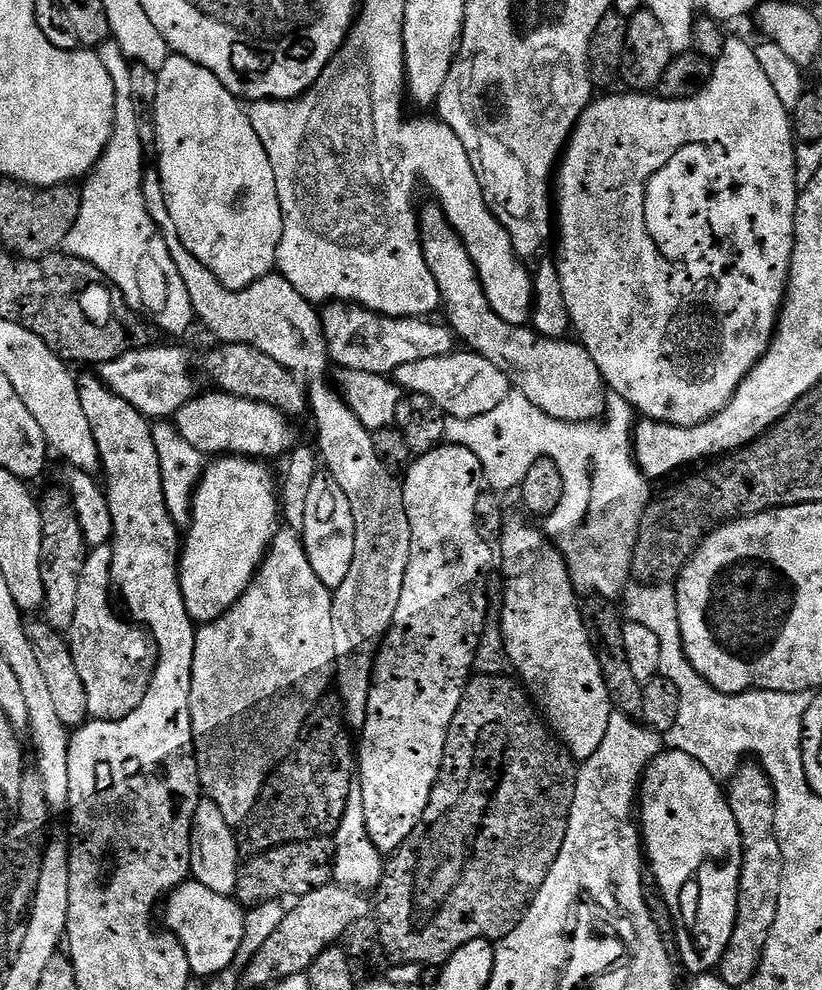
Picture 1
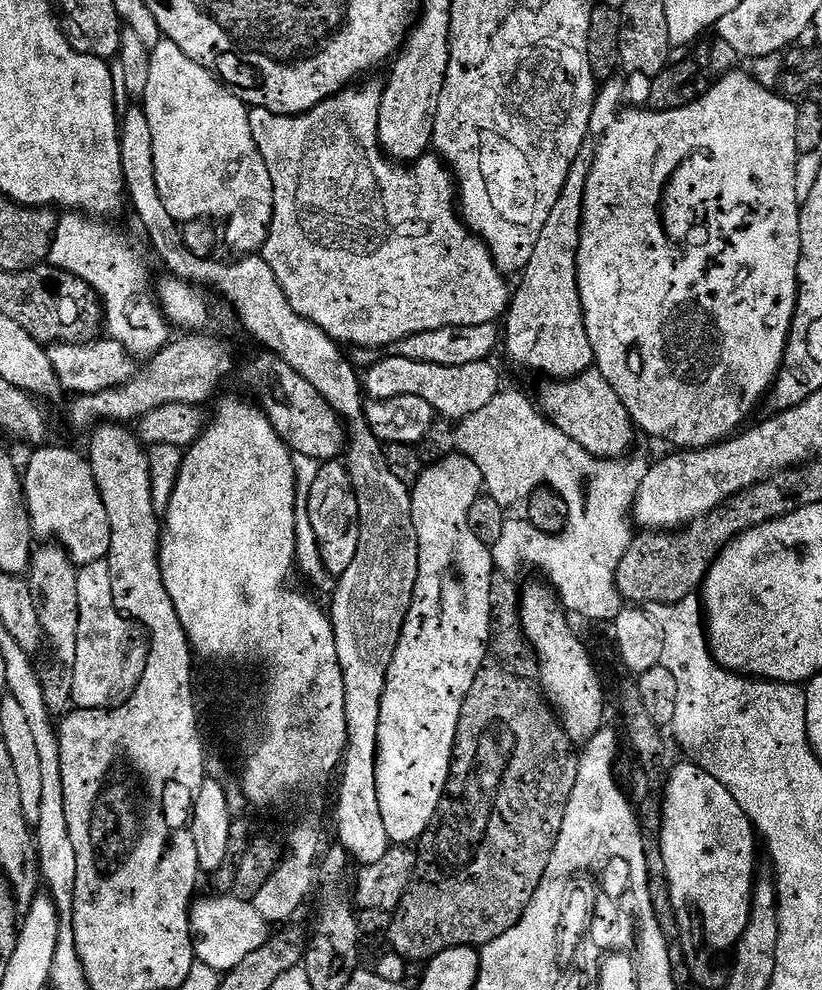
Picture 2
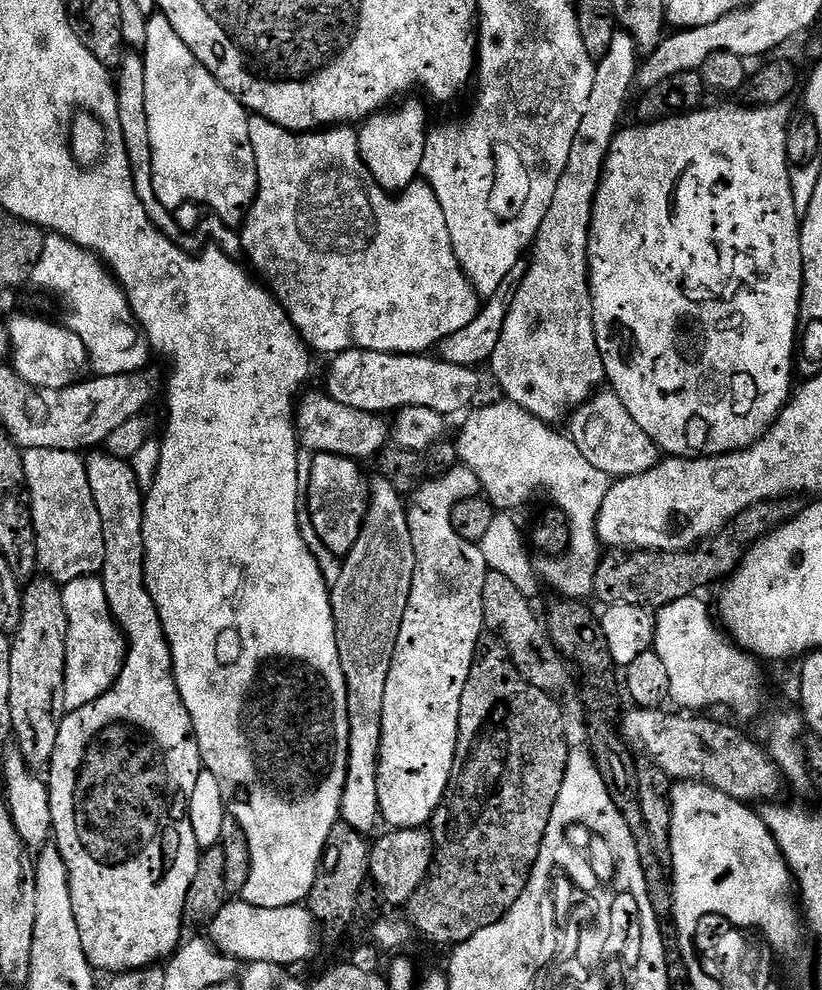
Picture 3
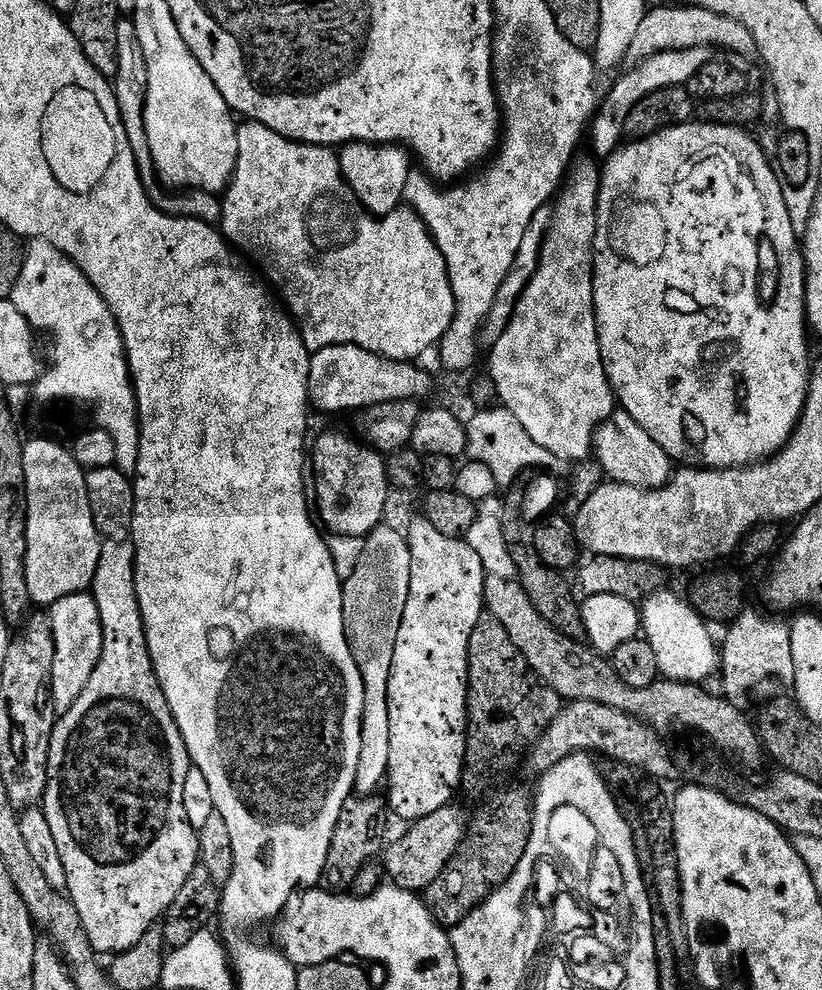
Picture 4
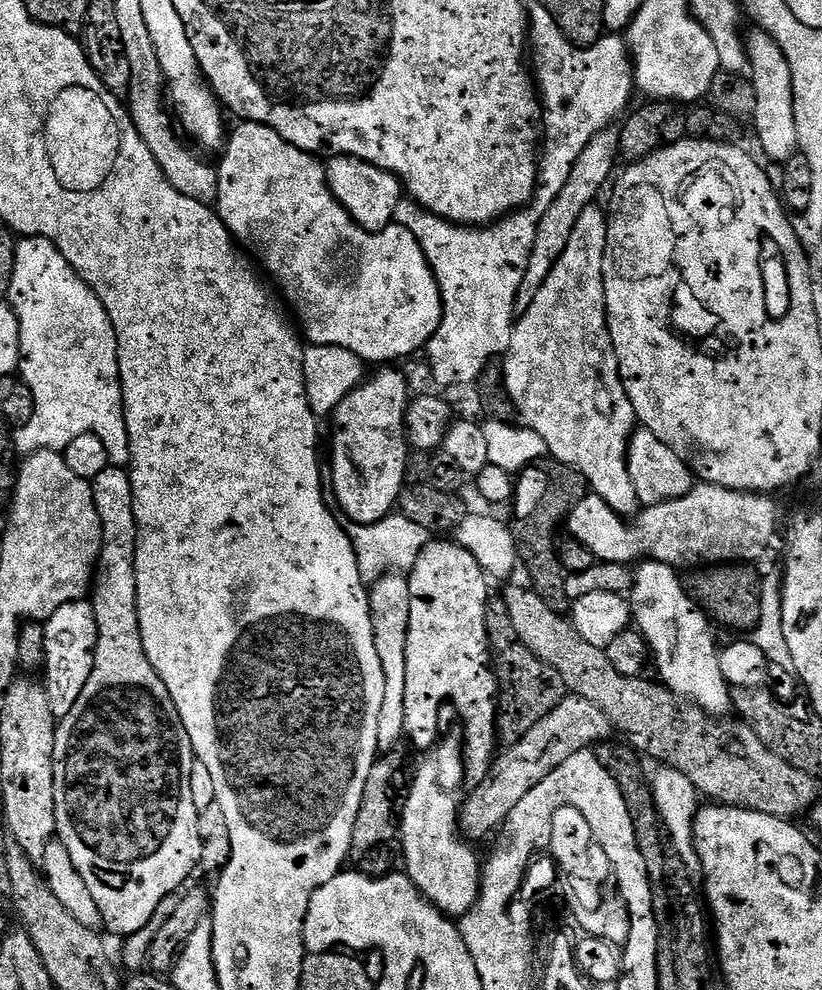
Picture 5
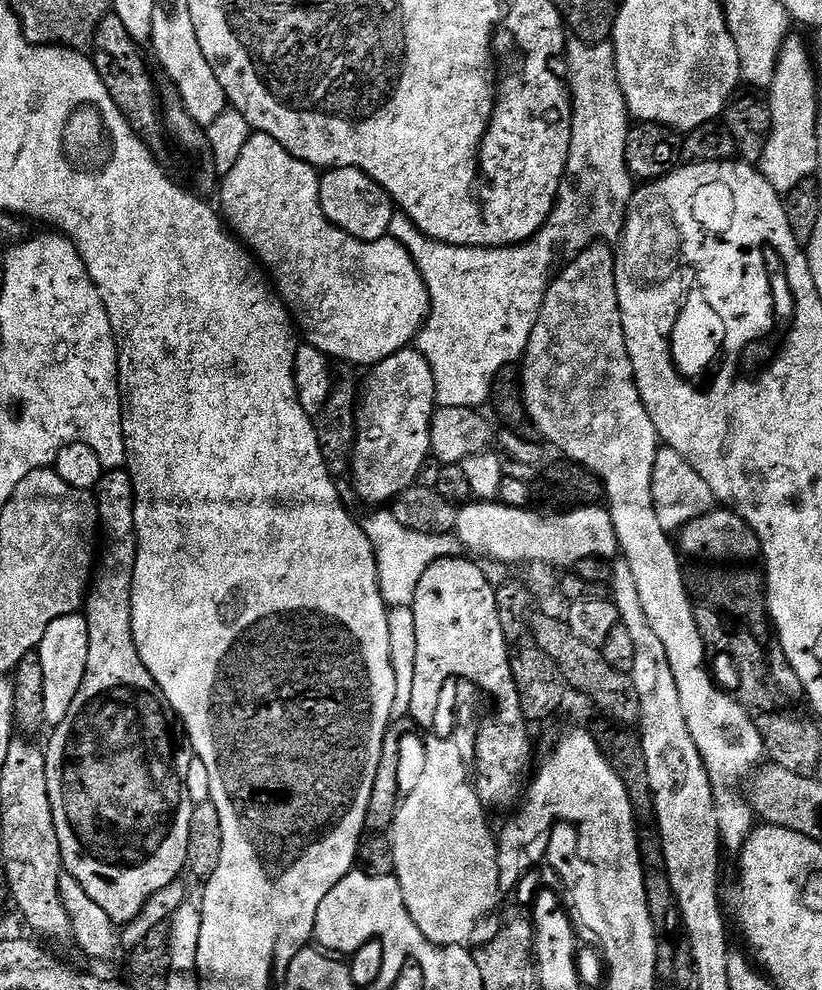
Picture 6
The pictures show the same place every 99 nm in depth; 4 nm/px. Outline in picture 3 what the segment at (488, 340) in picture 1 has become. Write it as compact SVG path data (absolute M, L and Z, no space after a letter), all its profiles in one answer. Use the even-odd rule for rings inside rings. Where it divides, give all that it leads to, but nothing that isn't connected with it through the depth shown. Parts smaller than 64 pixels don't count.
M611 390L597 391L571 413L567 424L567 435L578 446L583 458L609 478L646 474L662 459L659 446L645 434L638 422L634 422L634 418L630 418L626 406Z

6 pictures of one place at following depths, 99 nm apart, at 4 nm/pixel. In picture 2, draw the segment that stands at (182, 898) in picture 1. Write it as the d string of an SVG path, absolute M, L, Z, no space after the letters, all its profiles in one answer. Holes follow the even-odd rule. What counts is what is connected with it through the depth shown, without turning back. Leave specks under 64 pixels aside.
M231 894L209 895L205 900L197 899L192 905L192 945L197 961L223 974L234 970L242 958L254 954L254 950L268 941L270 925L252 903L240 901Z

